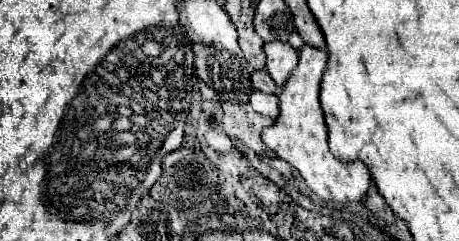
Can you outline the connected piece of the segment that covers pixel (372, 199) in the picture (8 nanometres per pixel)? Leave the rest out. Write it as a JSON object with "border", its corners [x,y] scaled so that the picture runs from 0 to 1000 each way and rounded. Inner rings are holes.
{"border":[[[815,763],[802,780],[793,846],[797,846],[824,905],[841,913],[845,929],[858,929],[858,913],[863,913],[863,905],[858,905],[858,880],[854,880],[854,863],[837,838],[837,822],[828,813],[828,797],[824,797],[824,780],[819,780]]]}

